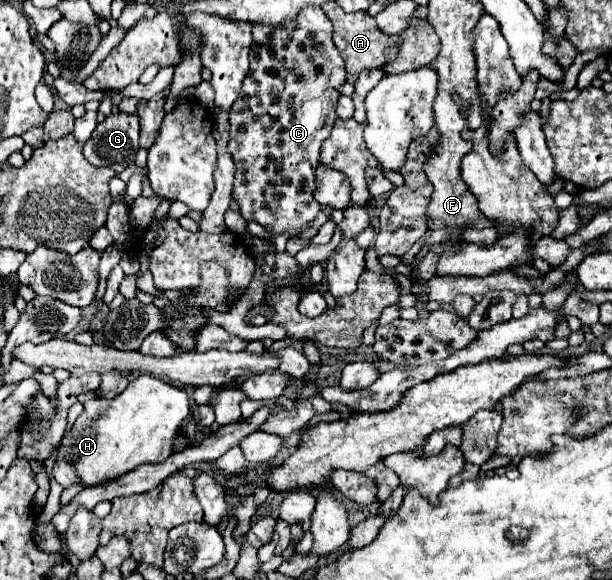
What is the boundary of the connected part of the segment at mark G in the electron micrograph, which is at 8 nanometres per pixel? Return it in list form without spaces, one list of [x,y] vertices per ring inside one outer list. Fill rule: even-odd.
[[[110,114],[100,122],[92,138],[84,144],[84,156],[94,166],[108,166],[116,174],[134,164],[138,152],[138,116],[136,114]]]

